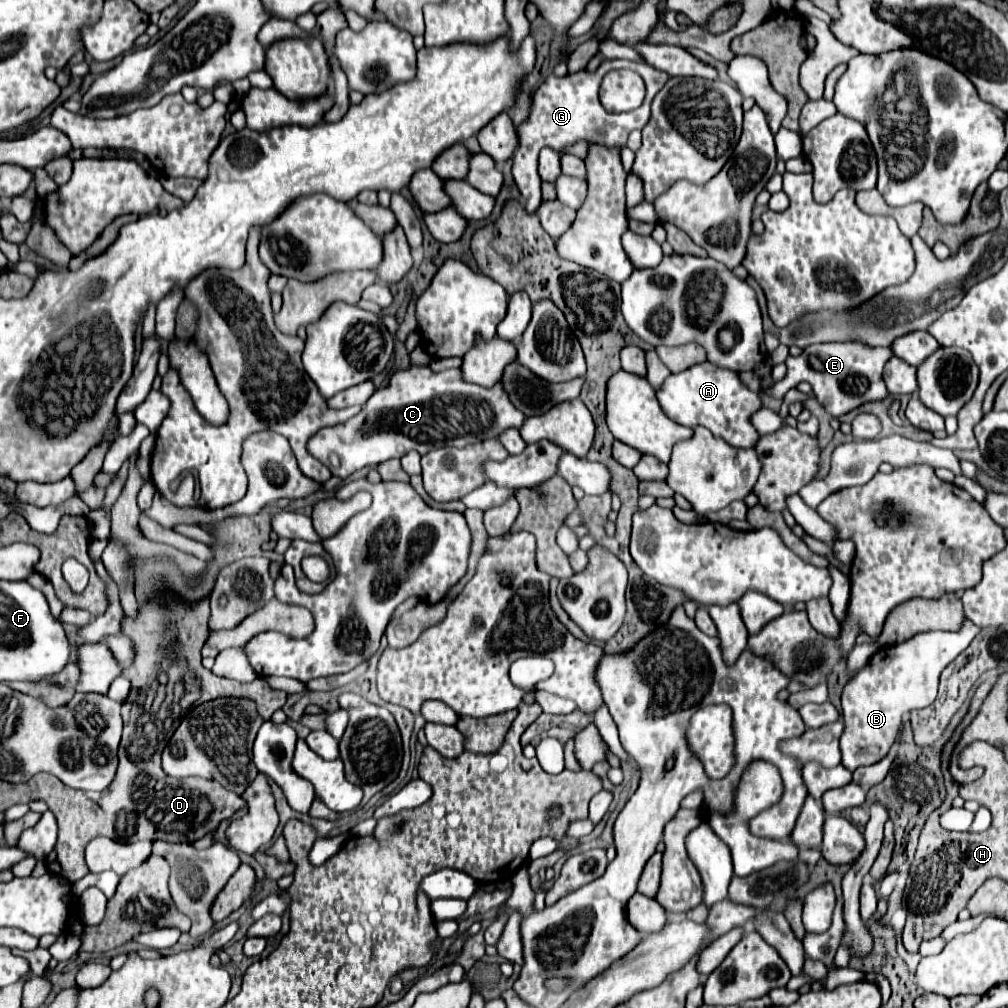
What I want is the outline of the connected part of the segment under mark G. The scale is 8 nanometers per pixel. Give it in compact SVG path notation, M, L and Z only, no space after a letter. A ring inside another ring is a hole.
M604 59L600 63L600 67L594 73L586 73L586 71L578 71L574 75L564 75L564 77L556 77L556 75L548 75L544 79L544 83L536 89L534 93L534 105L532 105L532 113L528 117L528 121L524 121L518 127L518 137L520 137L520 145L514 153L514 165L512 165L512 175L514 181L520 189L522 195L522 203L526 213L534 213L538 209L538 199L540 199L540 177L538 177L538 153L544 145L550 145L552 149L556 149L558 153L562 153L562 149L570 143L576 141L600 141L602 145L620 145L624 147L628 133L632 129L642 129L646 125L646 121L650 119L650 103L654 99L654 95L658 93L658 89L662 89L662 85L668 81L668 73L658 71L646 63L636 63L636 61L628 61L628 59ZM612 69L632 69L636 71L644 83L646 83L646 97L642 101L642 105L634 111L626 111L626 113L608 113L600 101L598 101L598 89L602 83L602 77L612 71Z

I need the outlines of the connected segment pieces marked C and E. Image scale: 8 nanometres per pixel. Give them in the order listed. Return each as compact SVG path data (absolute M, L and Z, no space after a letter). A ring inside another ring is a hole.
M408 367L398 369L390 377L390 383L386 387L380 387L374 391L374 395L368 399L364 409L346 423L324 427L320 429L310 441L308 451L318 457L334 477L346 479L354 471L362 467L374 467L388 459L400 459L410 449L416 449L420 455L426 455L434 449L440 449L444 445L454 447L466 447L472 443L480 443L490 437L498 437L508 427L522 427L524 413L520 409L514 409L512 401L508 399L508 393L504 391L502 383L496 383L494 387L486 389L474 383L468 383L462 379L462 369L446 369L440 373L434 373L430 367Z
M846 341L846 343L818 343L804 349L800 357L786 359L786 375L780 381L764 387L762 393L770 397L782 397L788 389L796 387L800 381L808 381L820 405L832 415L840 417L866 401L876 401L888 397L886 385L882 381L882 369L886 361L892 357L890 347L870 347L860 341Z

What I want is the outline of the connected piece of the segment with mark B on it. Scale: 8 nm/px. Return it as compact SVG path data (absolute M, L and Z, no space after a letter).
M964 619L958 631L922 631L902 643L884 645L872 655L866 667L862 667L842 691L844 733L840 737L840 753L846 769L854 771L886 757L898 737L904 713L934 703L942 669L970 645L978 631L978 625Z

